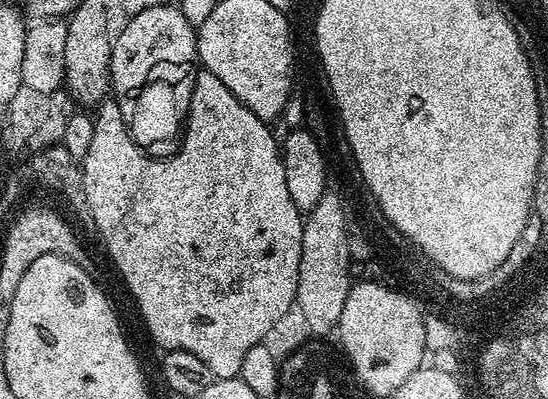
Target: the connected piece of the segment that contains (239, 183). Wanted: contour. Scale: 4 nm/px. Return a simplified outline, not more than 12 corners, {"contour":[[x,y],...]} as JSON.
{"contour":[[194,78],[178,152],[101,102],[88,217],[163,350],[237,378],[295,308],[279,138]]}

